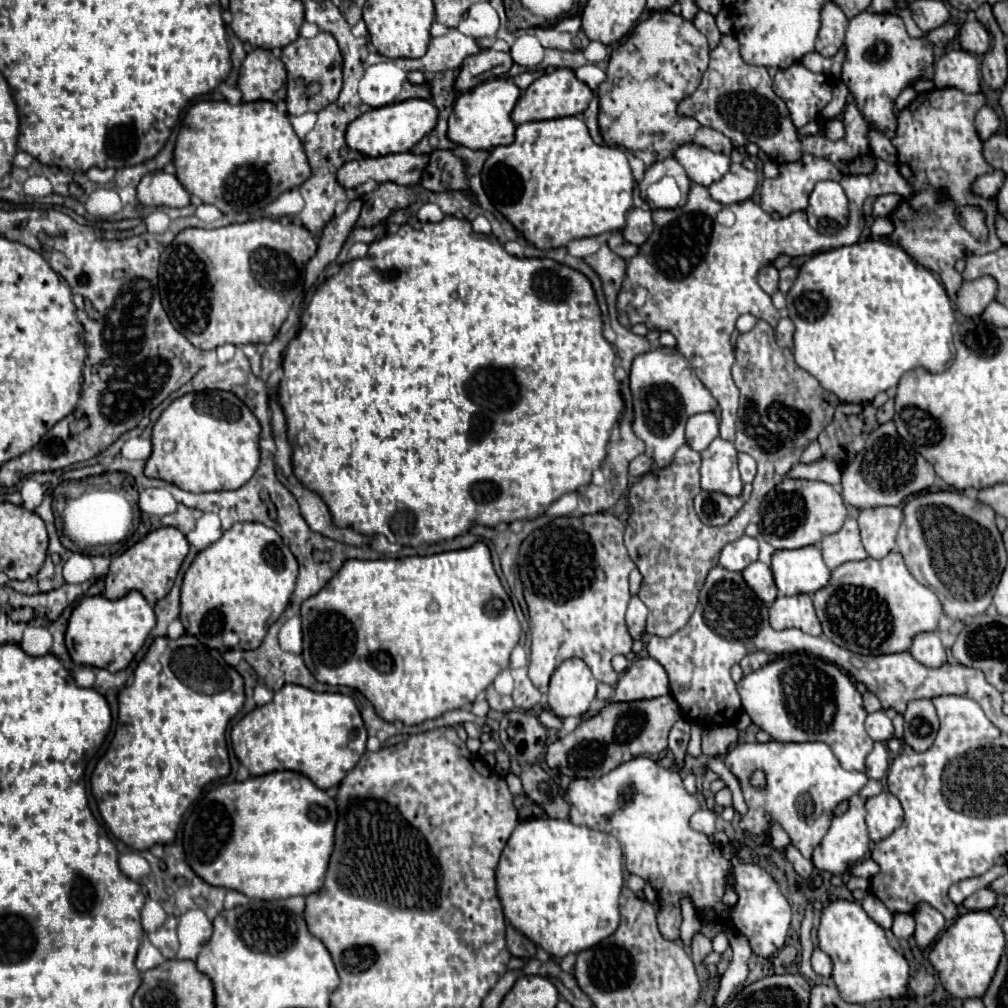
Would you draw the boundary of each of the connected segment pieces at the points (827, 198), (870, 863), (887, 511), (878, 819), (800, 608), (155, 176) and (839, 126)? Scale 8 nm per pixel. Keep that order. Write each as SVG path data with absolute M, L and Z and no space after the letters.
M818 182L810 194L810 206L806 208L808 222L820 234L834 232L848 224L848 198L838 182Z
M871 858L863 860L864 863L857 863L850 869L851 876L874 876L879 872L879 866Z
M878 506L860 510L858 526L862 544L870 558L884 558L892 548L902 522L902 510L892 506Z
M880 792L866 800L866 824L874 842L884 840L902 824L904 812L898 798L890 792Z
M798 594L798 596L778 596L770 608L770 626L774 630L784 630L784 628L800 628L806 634L820 636L822 628L820 622L814 614L812 598L808 594Z
M148 172L138 188L136 188L138 200L148 206L168 206L168 208L182 208L190 204L190 194L184 190L184 186L178 182L174 174L166 172Z
M832 120L832 122L828 122L828 124L826 124L826 132L824 132L824 134L826 134L830 140L842 138L842 136L846 134L842 120Z

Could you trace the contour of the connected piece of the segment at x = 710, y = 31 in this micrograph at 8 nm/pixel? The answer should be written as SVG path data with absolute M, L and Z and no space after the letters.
M700 10L700 12L696 14L696 18L694 18L694 26L708 38L710 50L714 50L714 48L718 46L718 40L722 38L722 34L720 34L720 30L718 30L718 26L716 26L714 16Z

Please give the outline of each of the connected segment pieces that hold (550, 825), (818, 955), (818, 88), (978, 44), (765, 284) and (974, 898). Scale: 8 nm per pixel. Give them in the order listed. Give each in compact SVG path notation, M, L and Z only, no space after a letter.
M554 818L522 820L506 842L496 868L496 888L506 920L556 960L592 948L614 934L620 922L618 898L622 882L622 850L614 836Z
M814 950L814 954L812 954L812 968L814 968L814 972L818 976L822 976L826 980L832 978L832 960L822 950Z
M798 62L776 72L774 92L786 102L796 128L816 120L820 110L832 100L832 86L828 84L828 76L810 72Z
M966 20L960 28L960 46L970 54L986 54L990 48L990 34L978 20Z
M764 266L758 272L758 284L766 294L774 294L778 290L778 270L774 266Z
M982 888L974 892L970 898L966 898L964 906L968 910L990 910L992 906L996 906L996 902L998 902L998 894L990 892L990 888Z

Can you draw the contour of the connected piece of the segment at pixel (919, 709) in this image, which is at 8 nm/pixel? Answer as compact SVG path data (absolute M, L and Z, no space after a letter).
M912 700L904 712L904 744L926 752L938 734L938 716L930 700Z

